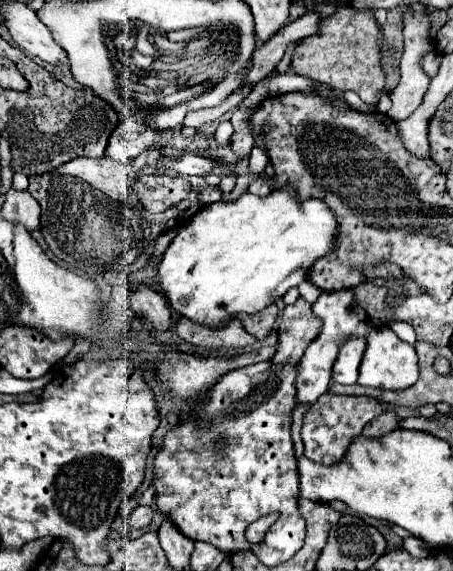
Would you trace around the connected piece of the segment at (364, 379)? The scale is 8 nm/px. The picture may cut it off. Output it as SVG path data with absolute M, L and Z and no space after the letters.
M389 328L371 330L365 342L367 350L363 354L363 362L359 366L359 380L357 380L361 386L385 388L385 390L403 390L413 386L413 382L419 376L419 368L417 368L417 354L411 344L399 340L399 336Z

